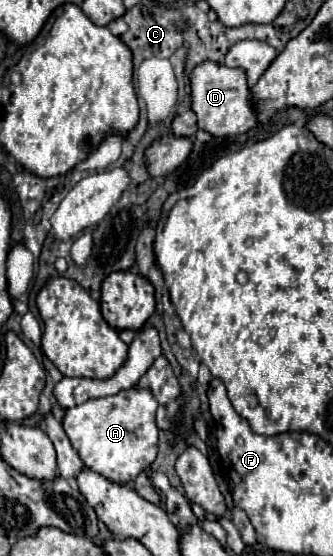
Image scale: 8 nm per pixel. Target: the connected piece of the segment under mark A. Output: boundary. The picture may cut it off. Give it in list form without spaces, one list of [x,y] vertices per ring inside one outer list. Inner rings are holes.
[[[123,390],[115,396],[87,400],[65,412],[63,428],[83,464],[111,482],[125,484],[147,470],[157,456],[157,402],[149,390]]]

